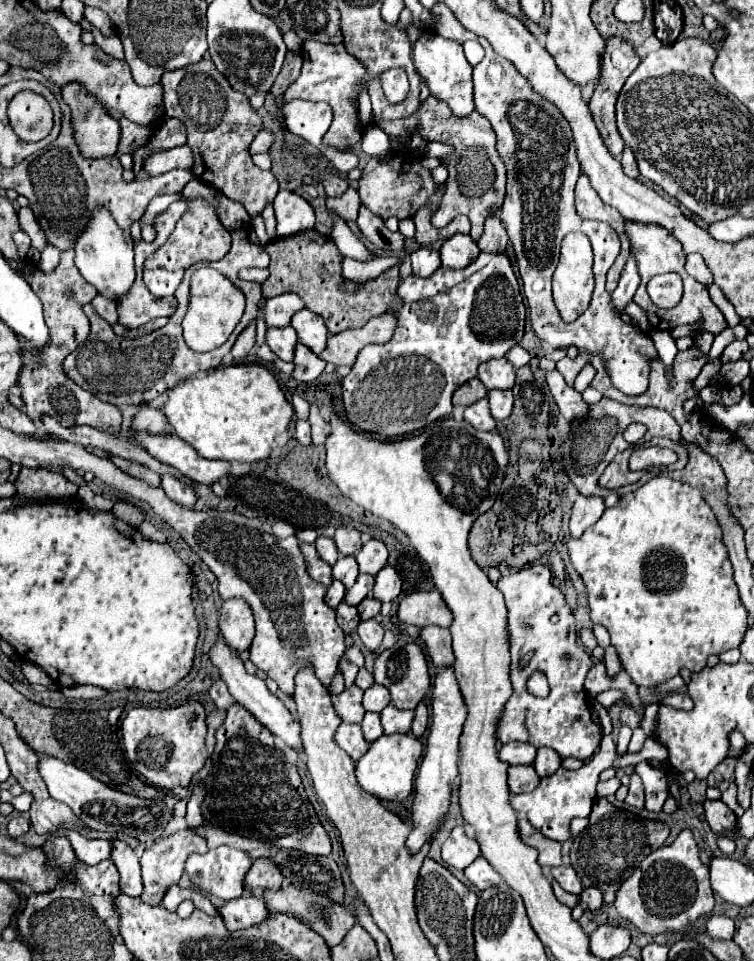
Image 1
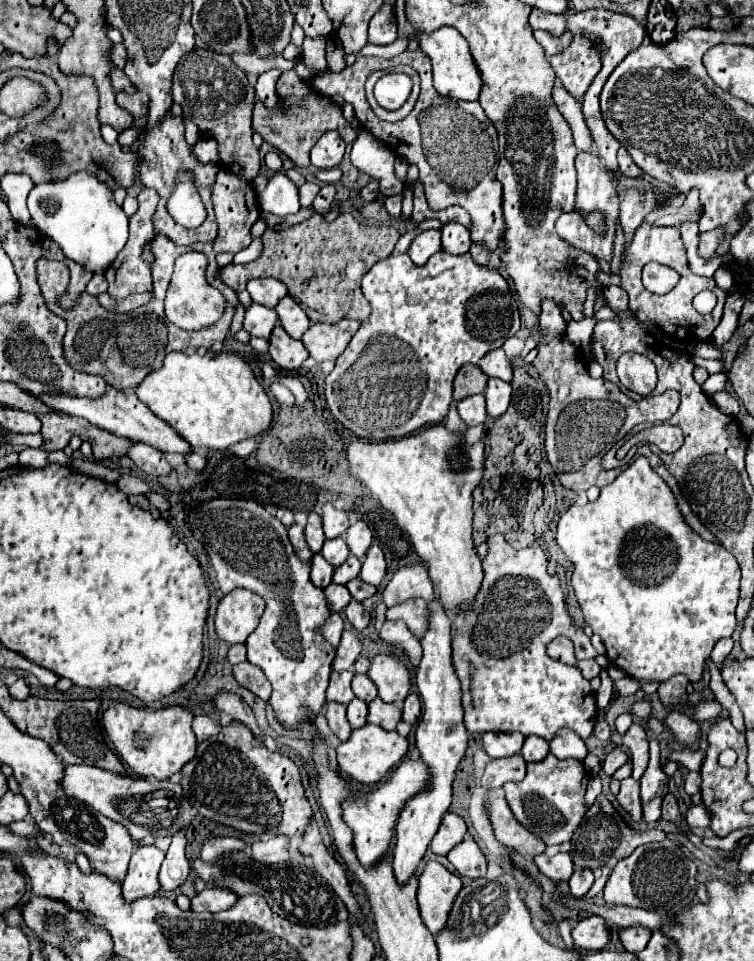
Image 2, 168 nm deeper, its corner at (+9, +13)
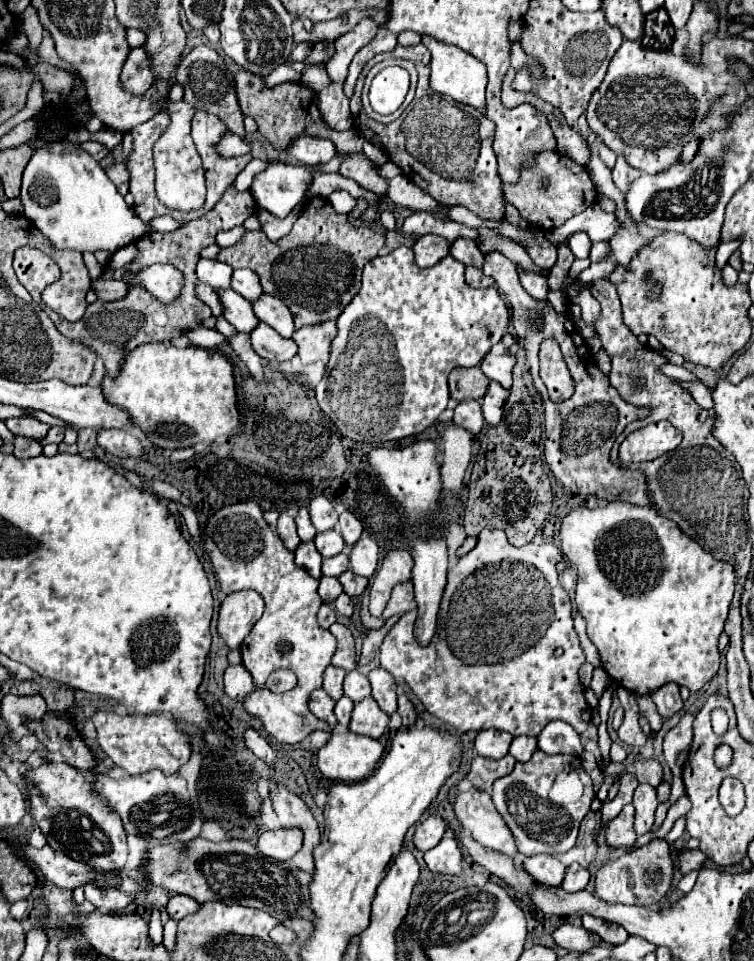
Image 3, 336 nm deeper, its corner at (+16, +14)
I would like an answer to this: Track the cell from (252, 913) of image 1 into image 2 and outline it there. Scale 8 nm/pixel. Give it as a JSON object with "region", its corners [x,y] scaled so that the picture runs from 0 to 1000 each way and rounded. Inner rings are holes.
{"region":[[[277,924],[253,937],[253,945],[259,949],[296,949],[309,945],[314,937],[317,932],[312,932],[304,924]]]}

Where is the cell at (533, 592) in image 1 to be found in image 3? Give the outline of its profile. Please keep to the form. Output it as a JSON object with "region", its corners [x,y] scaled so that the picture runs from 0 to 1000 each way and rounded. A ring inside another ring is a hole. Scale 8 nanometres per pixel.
{"region":[[[639,550],[631,569],[594,594],[594,607],[581,634],[581,652],[573,667],[560,673],[549,665],[554,636],[536,638],[504,673],[504,692],[525,707],[536,707],[568,742],[599,754],[607,763],[663,759],[682,767],[714,767],[716,761],[737,748],[756,752],[772,763],[782,754],[785,738],[780,736],[775,715],[767,709],[775,680],[761,657],[756,621],[740,605],[737,588],[743,584],[745,575],[732,565],[700,565],[687,571],[674,565],[663,550]],[[711,661],[719,661],[714,669]],[[740,673],[748,675],[743,684],[735,682]]]}

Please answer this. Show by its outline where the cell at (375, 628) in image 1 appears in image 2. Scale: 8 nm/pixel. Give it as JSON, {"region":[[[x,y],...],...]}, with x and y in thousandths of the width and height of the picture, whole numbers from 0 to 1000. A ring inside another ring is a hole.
{"region":[[[466,624],[463,626],[463,631],[455,635],[458,637],[458,641],[460,641],[460,645],[479,658],[479,656],[484,656],[487,651],[489,651],[489,645],[492,645],[492,641],[489,641],[489,637],[481,633],[481,629],[476,629],[476,626],[471,626],[471,624]]]}

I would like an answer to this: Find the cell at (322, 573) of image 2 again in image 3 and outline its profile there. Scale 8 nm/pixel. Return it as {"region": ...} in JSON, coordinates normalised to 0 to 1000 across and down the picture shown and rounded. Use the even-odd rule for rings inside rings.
{"region":[[[416,563],[398,565],[398,567],[393,569],[390,578],[393,578],[393,588],[398,588],[401,592],[406,592],[416,602],[424,602],[424,600],[427,600],[427,594],[424,594],[427,578],[422,575]]]}

